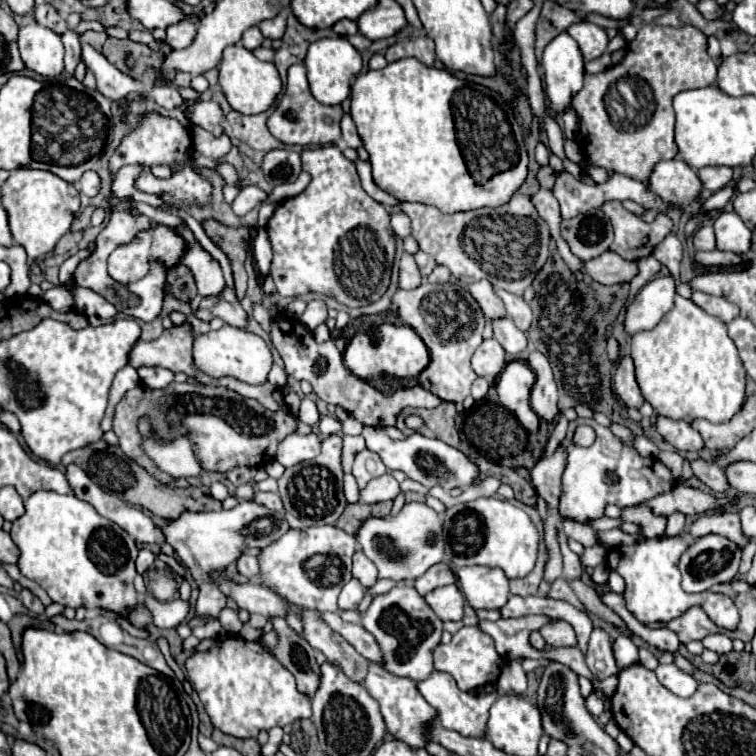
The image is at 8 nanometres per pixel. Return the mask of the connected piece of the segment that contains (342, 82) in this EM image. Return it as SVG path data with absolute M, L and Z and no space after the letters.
M325 37L309 45L303 65L307 69L307 81L313 97L323 105L339 105L349 97L351 81L355 75L359 75L363 61L357 49L345 37Z

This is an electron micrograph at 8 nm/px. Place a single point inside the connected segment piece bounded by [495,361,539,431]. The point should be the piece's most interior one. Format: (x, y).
(514, 385)

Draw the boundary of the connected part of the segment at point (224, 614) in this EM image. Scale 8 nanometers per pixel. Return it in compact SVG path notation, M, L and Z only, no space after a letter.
M225 607L225 609L221 611L219 623L223 625L223 629L225 629L227 633L233 633L233 635L239 635L239 631L241 631L241 627L243 627L243 623L241 623L239 617L237 617L237 613L235 613L233 609L229 609L229 607Z

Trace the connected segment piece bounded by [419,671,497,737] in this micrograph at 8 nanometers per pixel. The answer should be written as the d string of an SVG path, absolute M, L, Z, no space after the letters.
M433 671L429 675L429 679L425 681L419 681L419 691L423 693L423 697L439 711L439 717L437 717L437 723L445 729L451 729L451 731L457 731L459 735L463 737L485 737L485 729L487 729L487 717L489 717L489 707L495 703L497 695L491 693L491 695L471 695L471 693L465 693L461 691L455 683L453 683L453 677L451 675L445 675L445 673L439 673L439 671Z

